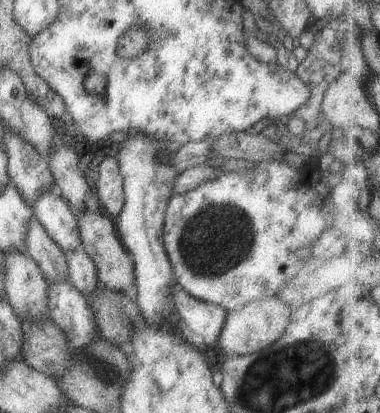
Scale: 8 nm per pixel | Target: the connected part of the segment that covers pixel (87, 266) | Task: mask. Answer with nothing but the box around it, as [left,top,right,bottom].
[65,249,102,298]

